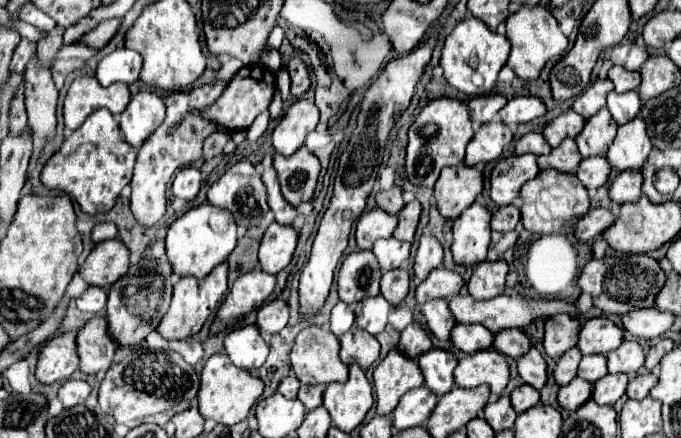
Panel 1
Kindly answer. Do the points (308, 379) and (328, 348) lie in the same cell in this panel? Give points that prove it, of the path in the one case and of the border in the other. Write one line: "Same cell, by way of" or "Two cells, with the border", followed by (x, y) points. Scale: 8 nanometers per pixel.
Same cell, by way of (315, 364)

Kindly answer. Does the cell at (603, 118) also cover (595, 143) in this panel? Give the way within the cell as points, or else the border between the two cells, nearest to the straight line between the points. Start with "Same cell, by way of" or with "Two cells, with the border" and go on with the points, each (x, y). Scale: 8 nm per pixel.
Same cell, by way of (596, 131)

